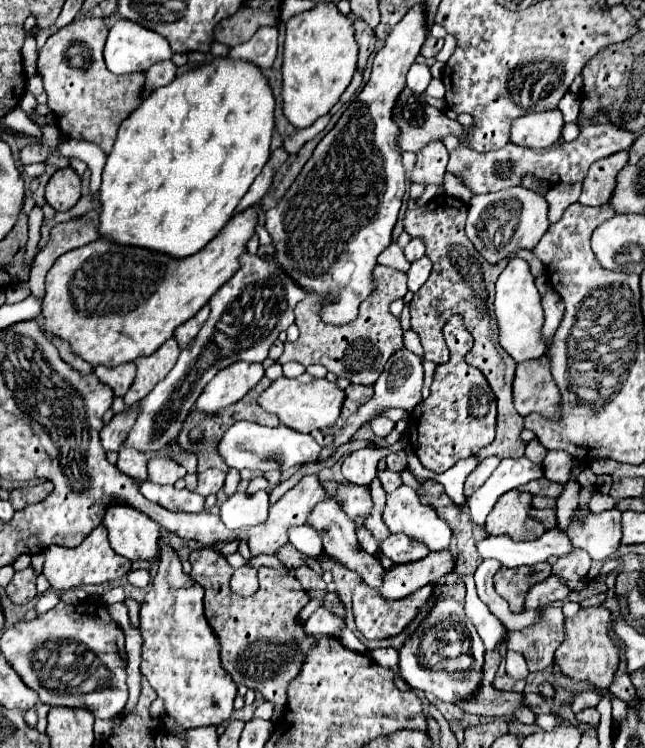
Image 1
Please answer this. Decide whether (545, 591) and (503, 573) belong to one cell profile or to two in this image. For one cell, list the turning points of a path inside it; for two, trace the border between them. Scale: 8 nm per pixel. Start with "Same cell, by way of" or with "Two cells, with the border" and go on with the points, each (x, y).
Two cells, with the border (524, 610), (525, 597), (529, 587), (544, 581), (552, 575)

